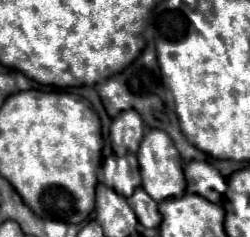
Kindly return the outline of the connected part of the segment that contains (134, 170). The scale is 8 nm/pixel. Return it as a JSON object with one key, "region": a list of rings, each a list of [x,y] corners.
{"region":[[[126,153],[124,157],[112,155],[102,163],[104,185],[116,189],[116,193],[130,197],[134,189],[140,187],[140,167],[134,153]]]}

